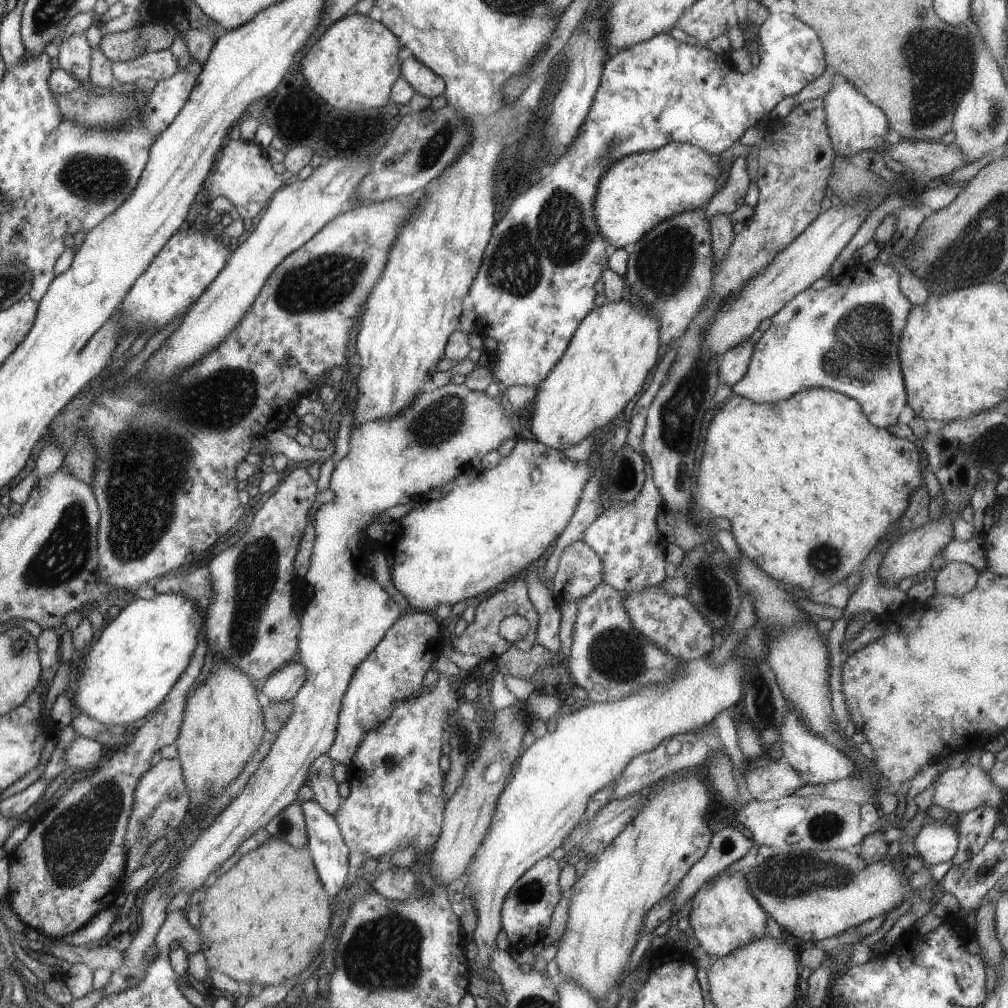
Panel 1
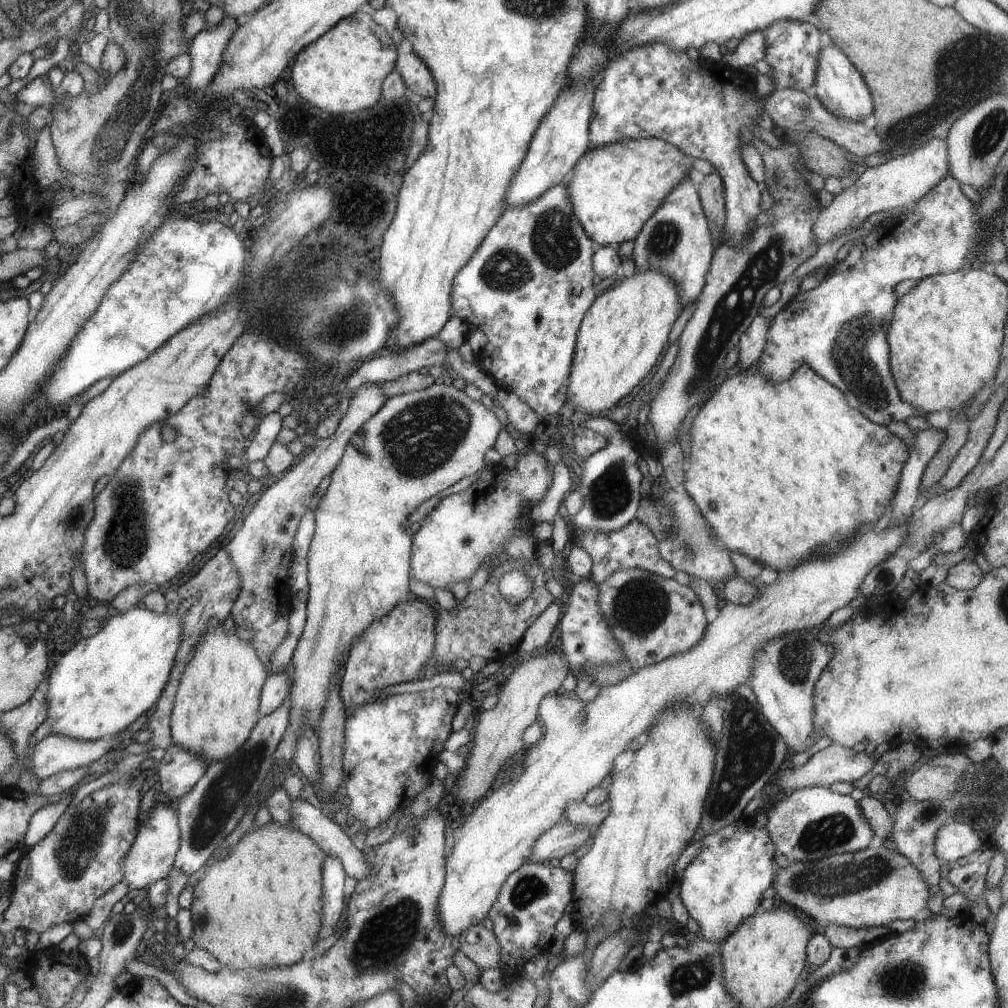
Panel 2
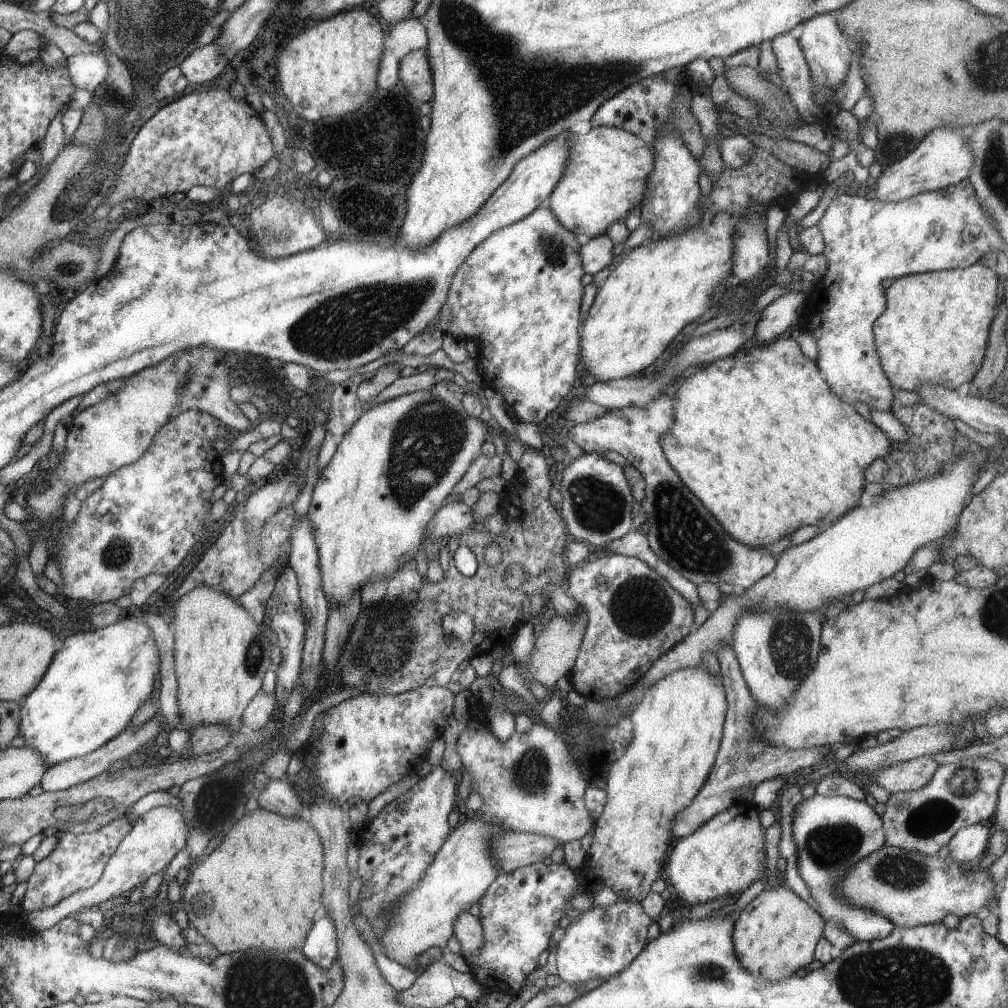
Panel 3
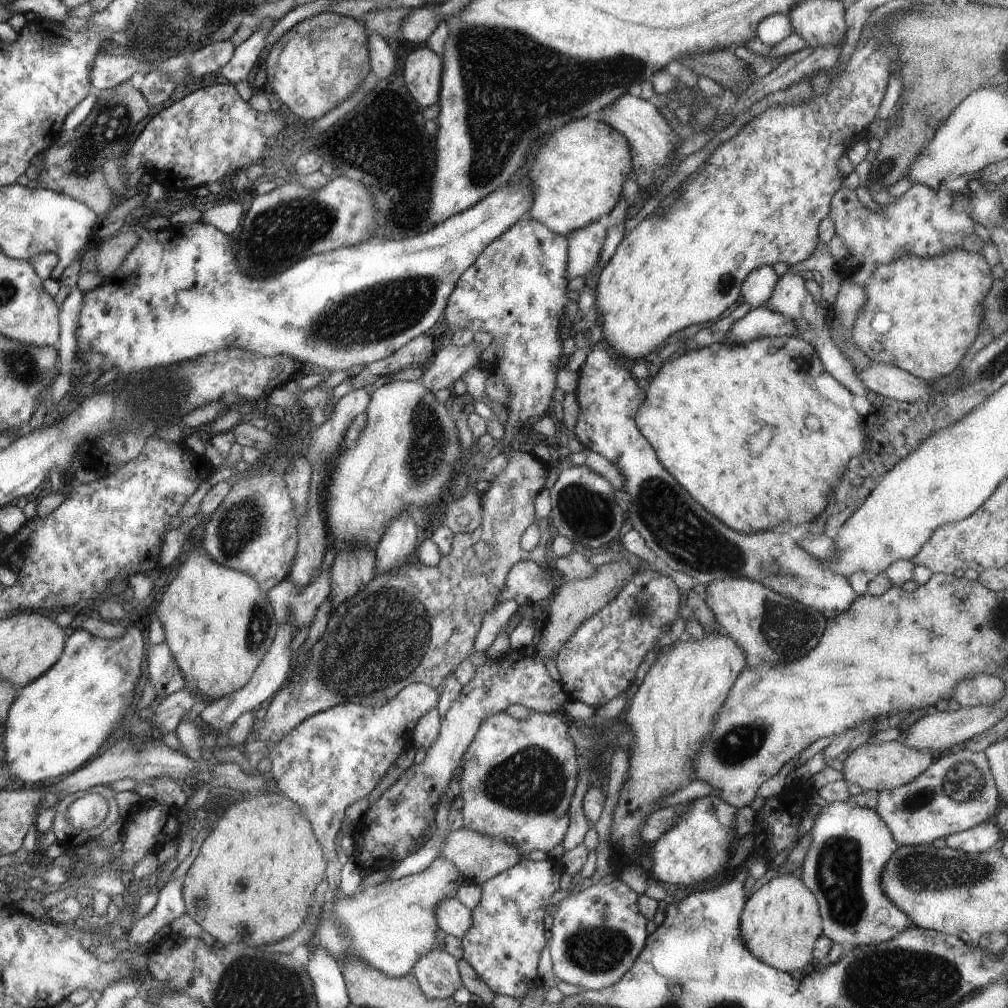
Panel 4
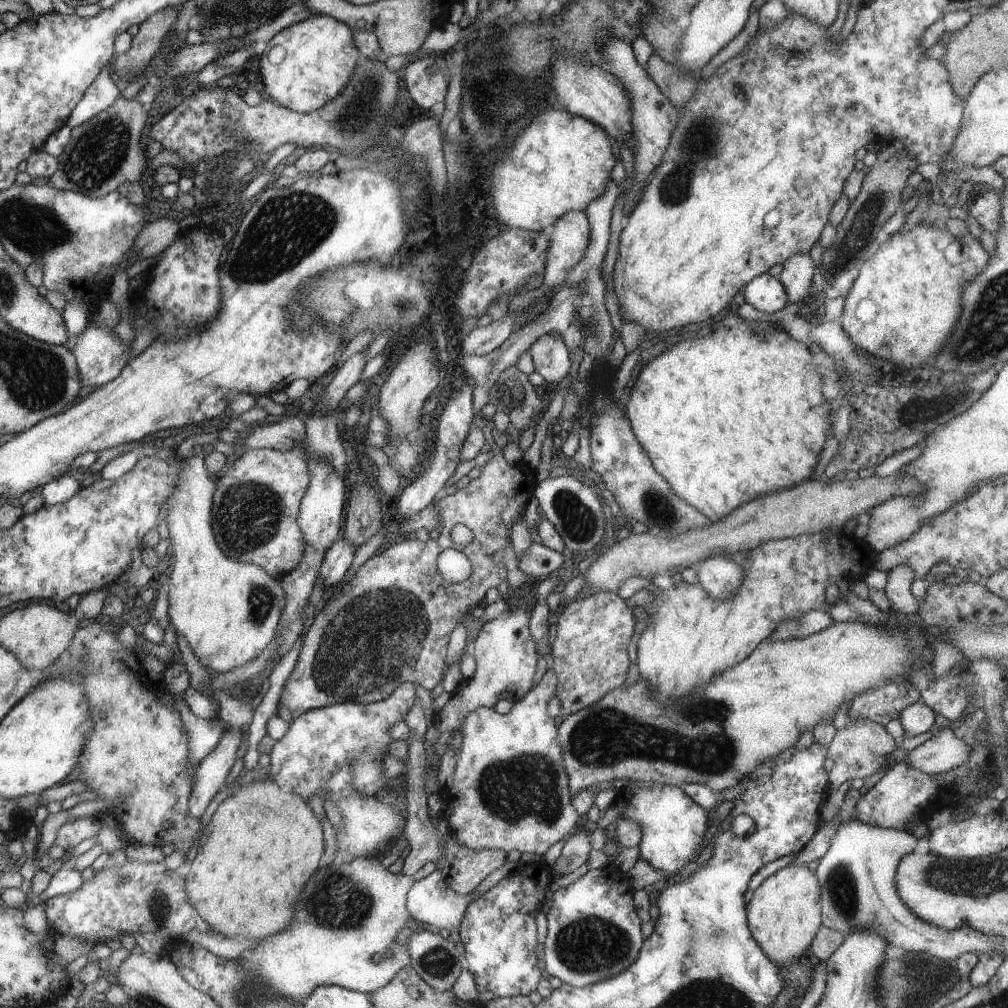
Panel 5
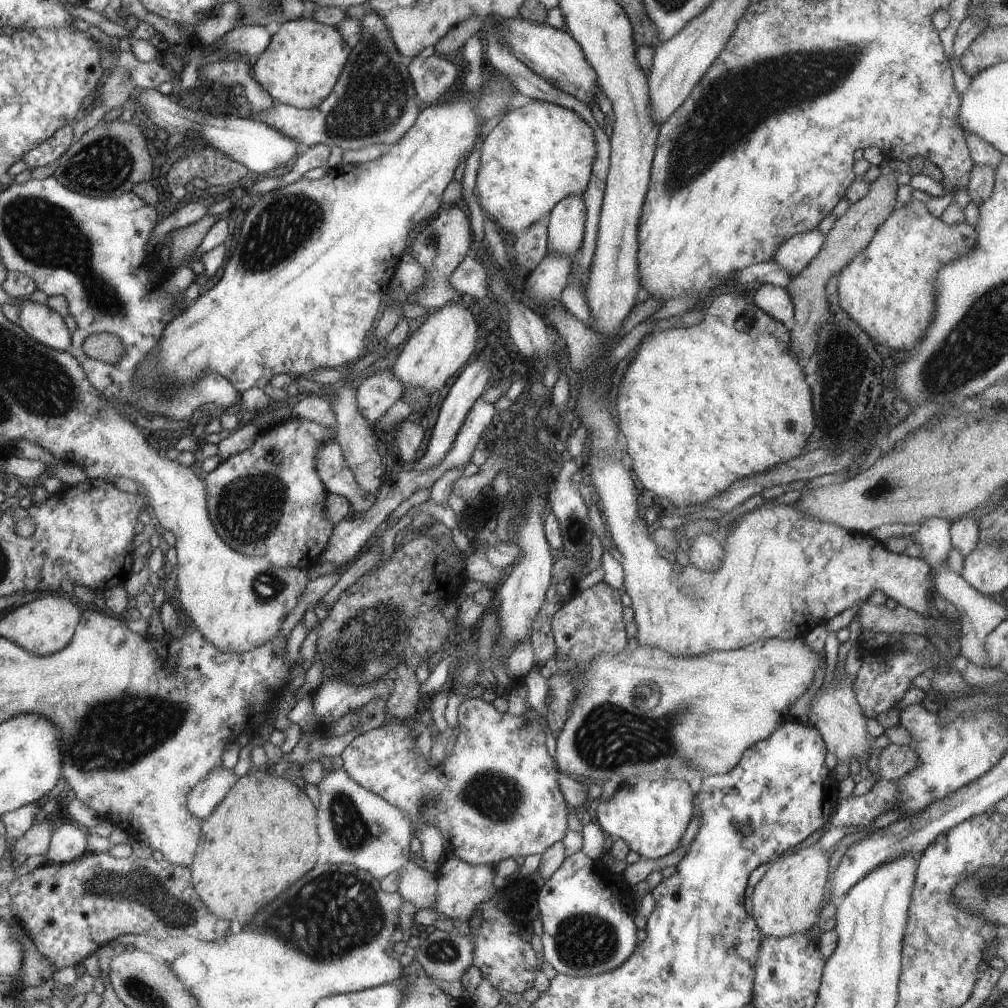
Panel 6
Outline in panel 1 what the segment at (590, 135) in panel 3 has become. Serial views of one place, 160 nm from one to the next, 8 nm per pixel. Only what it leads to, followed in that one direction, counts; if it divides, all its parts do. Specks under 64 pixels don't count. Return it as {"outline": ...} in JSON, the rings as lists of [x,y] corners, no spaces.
{"outline":[[[670,141],[658,150],[625,156],[612,163],[599,180],[595,198],[599,233],[617,249],[630,249],[657,224],[690,209],[706,208],[729,176],[720,160],[720,156],[690,143]]]}

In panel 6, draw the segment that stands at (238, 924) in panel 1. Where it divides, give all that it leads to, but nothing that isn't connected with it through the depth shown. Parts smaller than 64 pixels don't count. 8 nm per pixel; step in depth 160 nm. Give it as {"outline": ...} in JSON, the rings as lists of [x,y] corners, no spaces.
{"outline":[[[252,769],[240,777],[214,812],[203,820],[201,844],[189,866],[195,891],[204,906],[219,919],[247,925],[259,910],[270,904],[316,866],[316,808],[298,785],[268,769]]]}

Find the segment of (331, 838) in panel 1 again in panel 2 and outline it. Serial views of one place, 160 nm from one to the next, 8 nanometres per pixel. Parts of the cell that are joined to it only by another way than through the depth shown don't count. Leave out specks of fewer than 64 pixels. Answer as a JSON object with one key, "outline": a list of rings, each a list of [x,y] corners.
{"outline":[[[327,856],[324,860],[324,909],[322,926],[324,930],[336,928],[341,920],[344,903],[344,884],[346,882],[344,866],[338,858]]]}

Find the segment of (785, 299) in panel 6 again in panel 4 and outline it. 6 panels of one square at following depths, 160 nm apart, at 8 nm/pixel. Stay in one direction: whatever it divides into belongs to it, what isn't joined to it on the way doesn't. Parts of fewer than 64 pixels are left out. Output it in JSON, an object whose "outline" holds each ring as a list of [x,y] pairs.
{"outline":[[[766,265],[752,270],[742,282],[741,296],[744,297],[744,302],[752,309],[764,307],[764,304],[772,298],[778,280],[779,276],[773,266]]]}

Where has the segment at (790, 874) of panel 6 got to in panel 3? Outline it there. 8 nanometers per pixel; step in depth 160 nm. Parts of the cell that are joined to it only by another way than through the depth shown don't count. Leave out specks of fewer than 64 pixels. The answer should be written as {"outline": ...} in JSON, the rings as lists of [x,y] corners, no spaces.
{"outline":[[[783,881],[773,890],[762,891],[744,908],[733,928],[733,941],[736,958],[740,966],[750,974],[768,981],[778,981],[794,974],[798,968],[806,968],[814,958],[818,941],[823,937],[824,921],[821,915],[798,897],[792,889],[787,888]]]}

